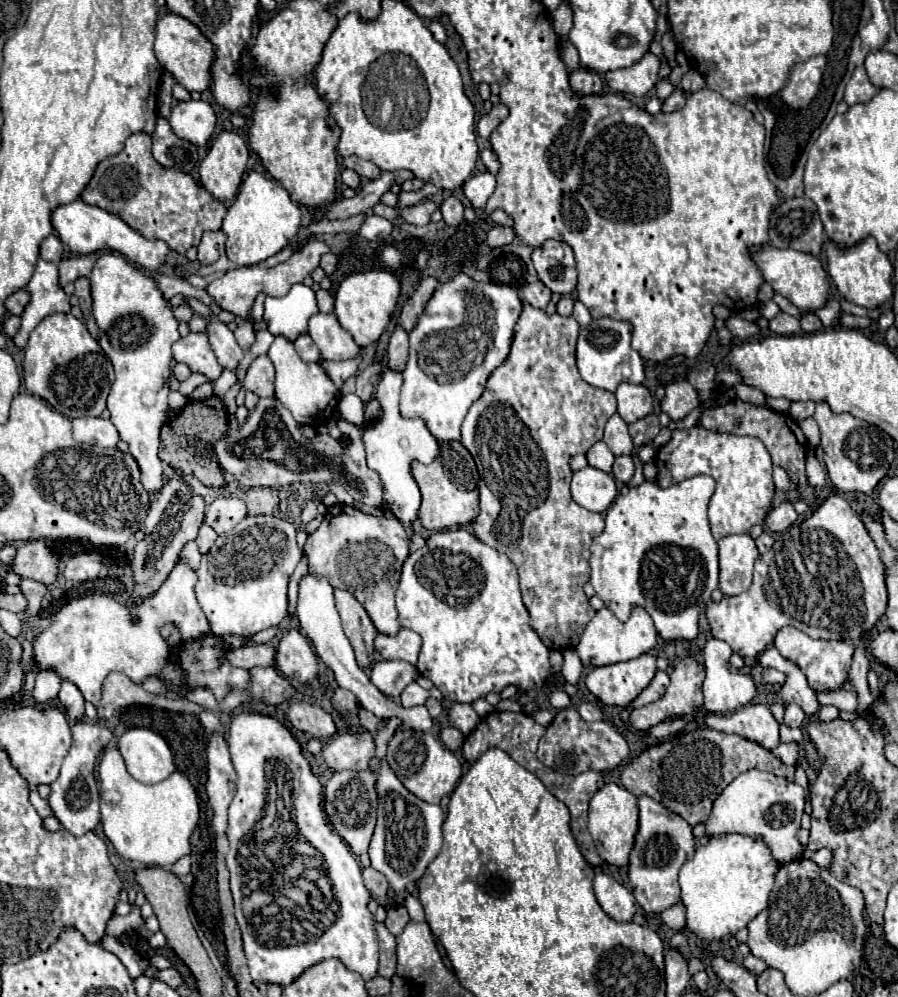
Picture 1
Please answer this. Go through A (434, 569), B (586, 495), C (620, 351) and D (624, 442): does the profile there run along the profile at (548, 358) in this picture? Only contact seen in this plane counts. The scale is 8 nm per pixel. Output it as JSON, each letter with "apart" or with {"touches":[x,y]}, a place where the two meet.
{"A":{"touches":[518,585]},"B":{"touches":[577,502]},"C":{"touches":[579,371]},"D":{"touches":[605,424]}}

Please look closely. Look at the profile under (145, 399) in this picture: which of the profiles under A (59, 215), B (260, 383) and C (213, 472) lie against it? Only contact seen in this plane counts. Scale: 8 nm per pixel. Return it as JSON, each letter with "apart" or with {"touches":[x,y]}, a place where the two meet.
{"A":{"touches":[124,257]},"B":"apart","C":{"touches":[159,442]}}

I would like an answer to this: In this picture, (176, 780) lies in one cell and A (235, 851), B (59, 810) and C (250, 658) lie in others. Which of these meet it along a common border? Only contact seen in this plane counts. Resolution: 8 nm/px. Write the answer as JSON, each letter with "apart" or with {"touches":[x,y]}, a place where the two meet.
{"A":"apart","B":{"touches":[97,781]},"C":"apart"}

